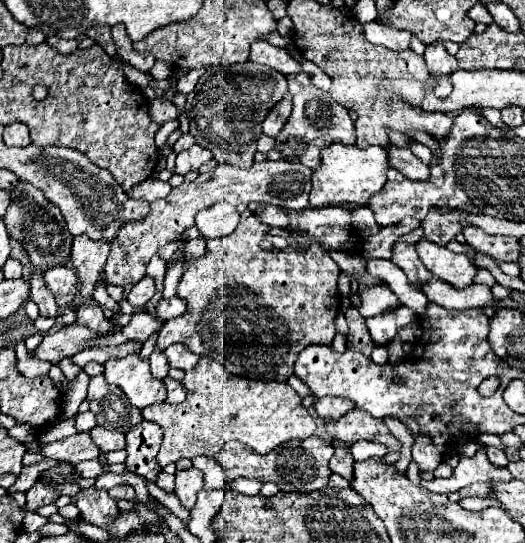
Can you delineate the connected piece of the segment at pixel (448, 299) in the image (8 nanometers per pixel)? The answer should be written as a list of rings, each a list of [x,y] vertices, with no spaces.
[[[432,277],[424,287],[424,295],[432,301],[442,305],[444,309],[472,309],[472,307],[492,307],[492,293],[486,285],[468,285],[464,289],[456,289],[446,281],[438,281]]]

